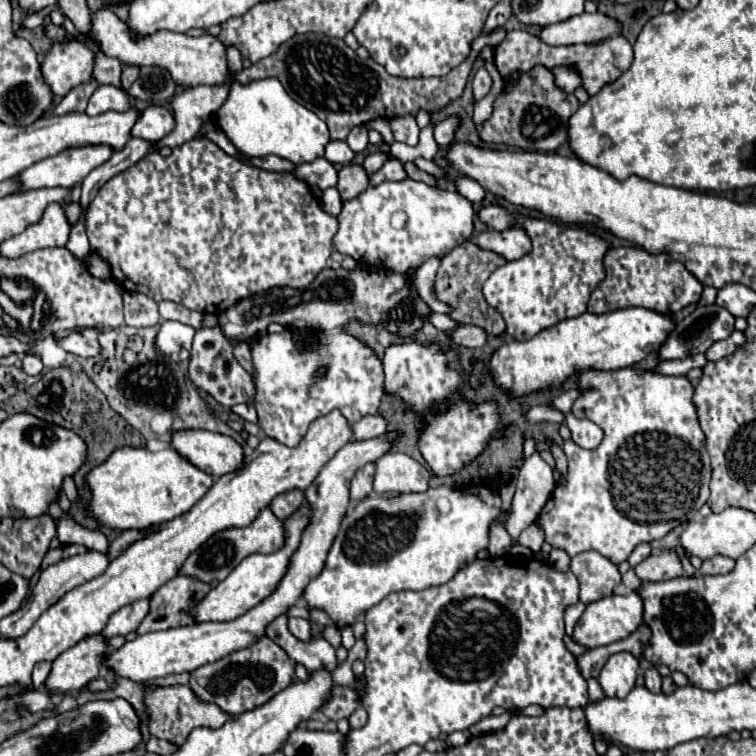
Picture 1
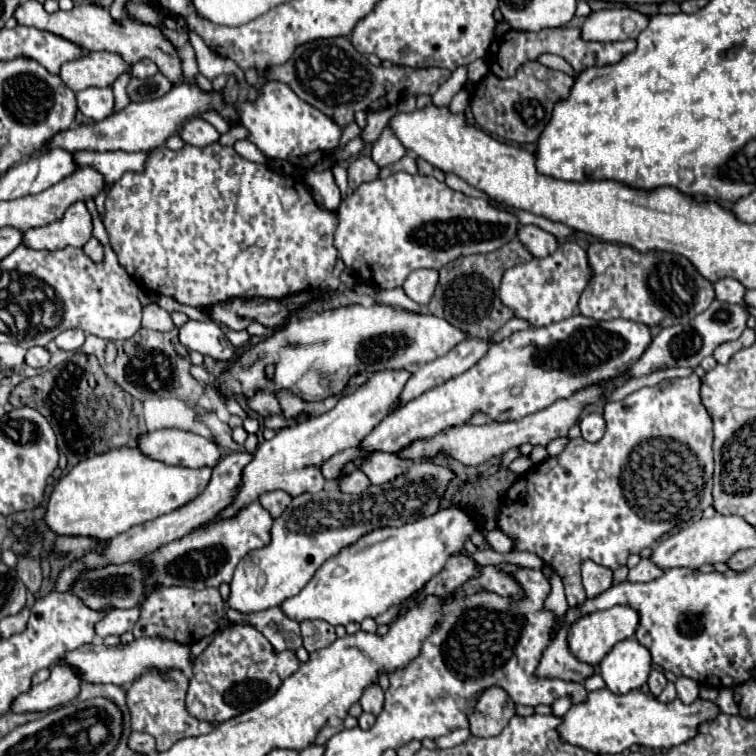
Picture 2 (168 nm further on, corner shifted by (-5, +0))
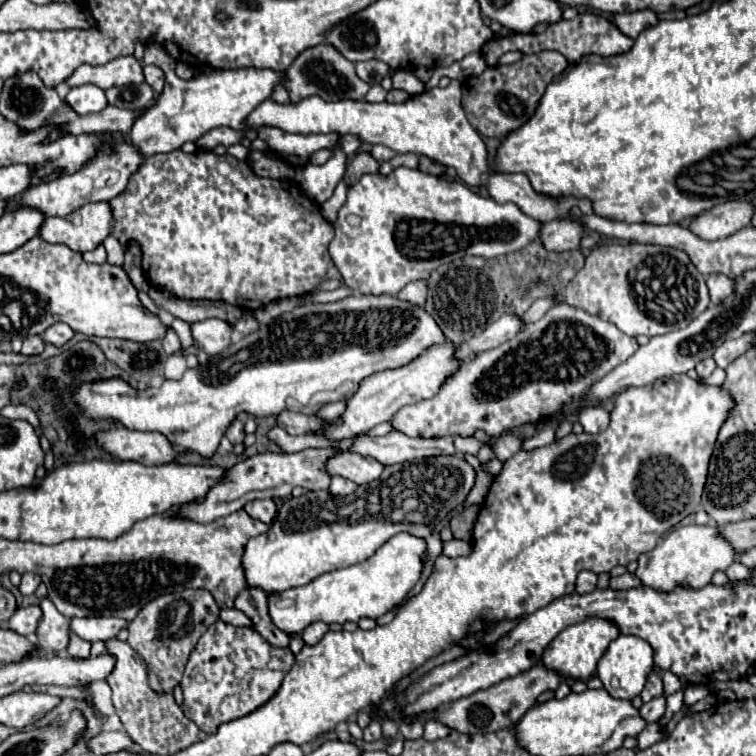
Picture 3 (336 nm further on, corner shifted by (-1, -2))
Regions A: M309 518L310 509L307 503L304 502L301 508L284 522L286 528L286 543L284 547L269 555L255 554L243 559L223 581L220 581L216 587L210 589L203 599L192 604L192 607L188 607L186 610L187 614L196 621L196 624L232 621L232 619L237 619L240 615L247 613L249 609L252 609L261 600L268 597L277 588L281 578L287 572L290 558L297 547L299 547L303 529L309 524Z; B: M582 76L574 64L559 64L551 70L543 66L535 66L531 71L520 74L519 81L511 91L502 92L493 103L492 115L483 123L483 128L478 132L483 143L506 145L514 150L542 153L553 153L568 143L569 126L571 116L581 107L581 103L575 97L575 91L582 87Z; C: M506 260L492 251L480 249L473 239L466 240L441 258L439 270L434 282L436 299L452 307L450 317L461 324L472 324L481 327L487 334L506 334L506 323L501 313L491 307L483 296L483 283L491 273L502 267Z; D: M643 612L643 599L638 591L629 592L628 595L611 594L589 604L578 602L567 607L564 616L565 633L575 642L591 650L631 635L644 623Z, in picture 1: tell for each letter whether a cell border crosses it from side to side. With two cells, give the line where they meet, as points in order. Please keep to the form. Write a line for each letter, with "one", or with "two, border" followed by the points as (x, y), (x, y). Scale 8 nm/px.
A: one
B: two, border (550, 70), (553, 83), (560, 90), (573, 94)
C: one
D: two, border (586, 604), (574, 625), (573, 638)

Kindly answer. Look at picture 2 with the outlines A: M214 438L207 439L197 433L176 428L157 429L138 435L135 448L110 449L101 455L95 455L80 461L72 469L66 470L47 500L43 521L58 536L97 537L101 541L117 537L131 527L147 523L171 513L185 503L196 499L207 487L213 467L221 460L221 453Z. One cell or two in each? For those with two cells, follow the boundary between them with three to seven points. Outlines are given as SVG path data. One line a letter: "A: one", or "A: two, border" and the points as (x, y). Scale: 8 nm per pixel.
A: two, border (136, 446), (142, 454), (160, 460), (165, 464), (190, 467), (206, 465), (212, 468)

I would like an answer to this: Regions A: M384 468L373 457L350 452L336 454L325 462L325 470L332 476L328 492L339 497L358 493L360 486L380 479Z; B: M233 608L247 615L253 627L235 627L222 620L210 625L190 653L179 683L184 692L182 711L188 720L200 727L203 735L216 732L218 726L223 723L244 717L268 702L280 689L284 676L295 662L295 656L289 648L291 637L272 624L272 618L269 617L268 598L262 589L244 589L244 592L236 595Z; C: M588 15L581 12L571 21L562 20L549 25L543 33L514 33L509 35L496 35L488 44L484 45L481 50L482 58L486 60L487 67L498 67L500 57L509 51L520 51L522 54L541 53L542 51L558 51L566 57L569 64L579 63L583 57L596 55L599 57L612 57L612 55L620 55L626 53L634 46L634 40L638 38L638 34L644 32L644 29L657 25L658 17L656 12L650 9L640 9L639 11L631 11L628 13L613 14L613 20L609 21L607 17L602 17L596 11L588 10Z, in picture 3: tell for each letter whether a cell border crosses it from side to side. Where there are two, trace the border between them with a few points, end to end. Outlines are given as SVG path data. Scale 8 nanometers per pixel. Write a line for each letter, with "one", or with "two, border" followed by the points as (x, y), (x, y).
A: two, border (332, 476), (336, 474), (344, 476), (353, 480), (359, 486)
B: two, border (252, 627), (274, 646), (288, 648)
C: two, border (613, 20), (613, 24), (633, 40)

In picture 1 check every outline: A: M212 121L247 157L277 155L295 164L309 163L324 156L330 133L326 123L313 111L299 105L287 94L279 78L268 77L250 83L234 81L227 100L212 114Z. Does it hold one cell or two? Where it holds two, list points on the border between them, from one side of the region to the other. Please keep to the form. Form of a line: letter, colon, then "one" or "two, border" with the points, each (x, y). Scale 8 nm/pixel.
A: one

